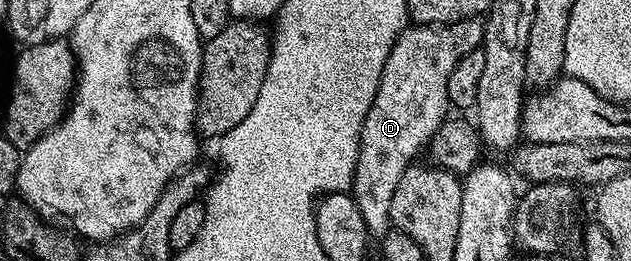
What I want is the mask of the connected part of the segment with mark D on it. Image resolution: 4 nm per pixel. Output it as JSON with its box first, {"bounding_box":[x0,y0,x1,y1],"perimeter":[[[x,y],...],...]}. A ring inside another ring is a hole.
{"bounding_box":[352,17,483,237],"perimeter":[[[478,17],[441,25],[410,25],[398,34],[398,39],[392,45],[392,53],[388,53],[376,97],[364,117],[352,188],[354,200],[360,209],[360,217],[364,217],[364,225],[371,236],[382,237],[391,230],[390,210],[392,197],[396,197],[396,185],[400,185],[400,177],[404,177],[406,170],[417,160],[414,158],[421,151],[423,154],[427,150],[440,125],[446,122],[446,110],[451,110],[452,107],[448,97],[448,77],[452,77],[452,69],[456,69],[460,57],[481,48],[483,30],[483,20]]]}

